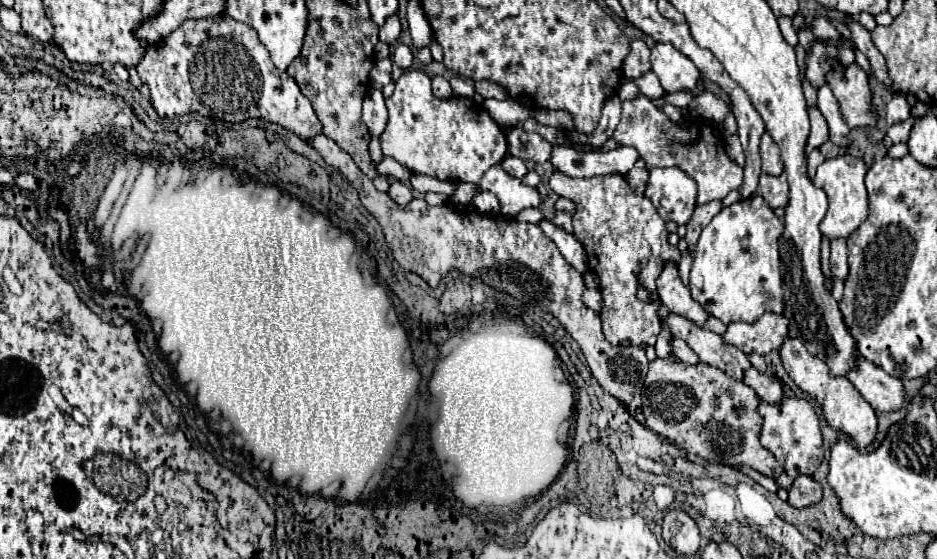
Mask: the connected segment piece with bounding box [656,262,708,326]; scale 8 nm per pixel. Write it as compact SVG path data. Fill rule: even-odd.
M666 264L656 280L656 294L660 302L674 314L680 314L700 326L708 320L708 312L690 296L690 290L682 284L676 264Z

